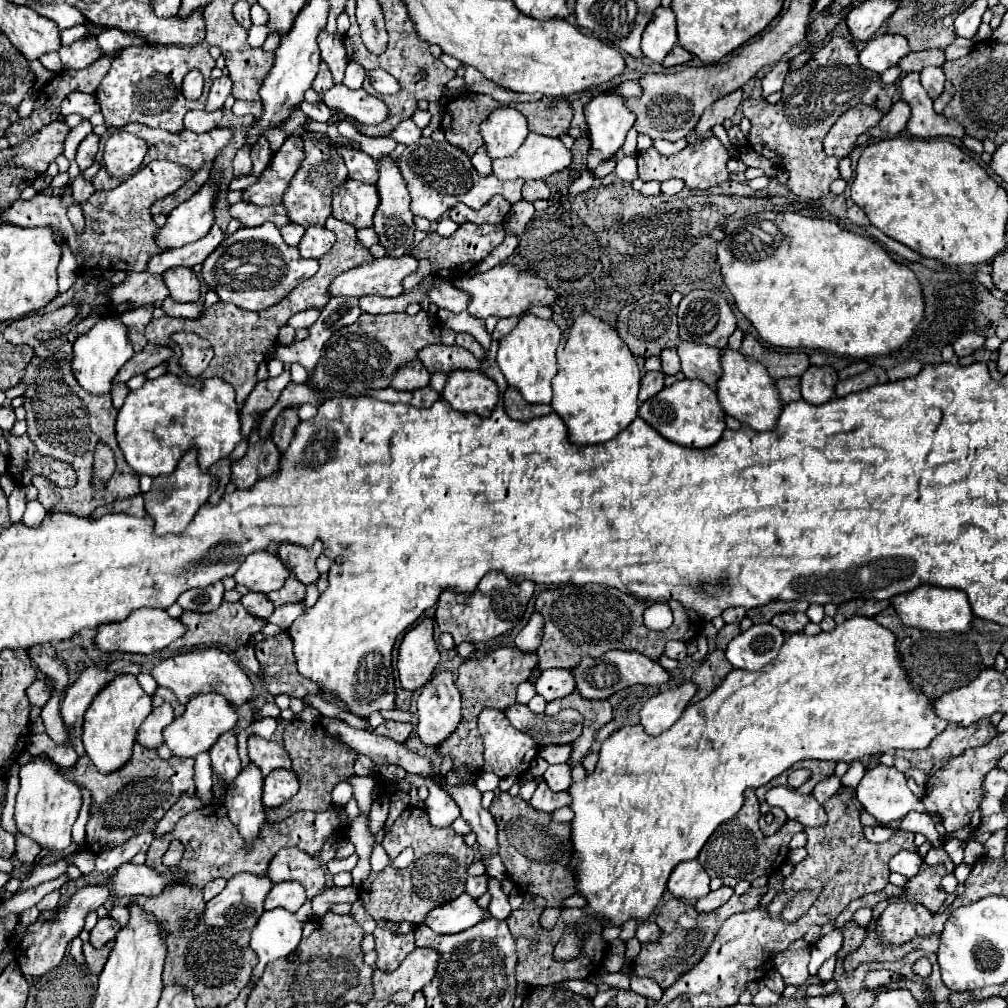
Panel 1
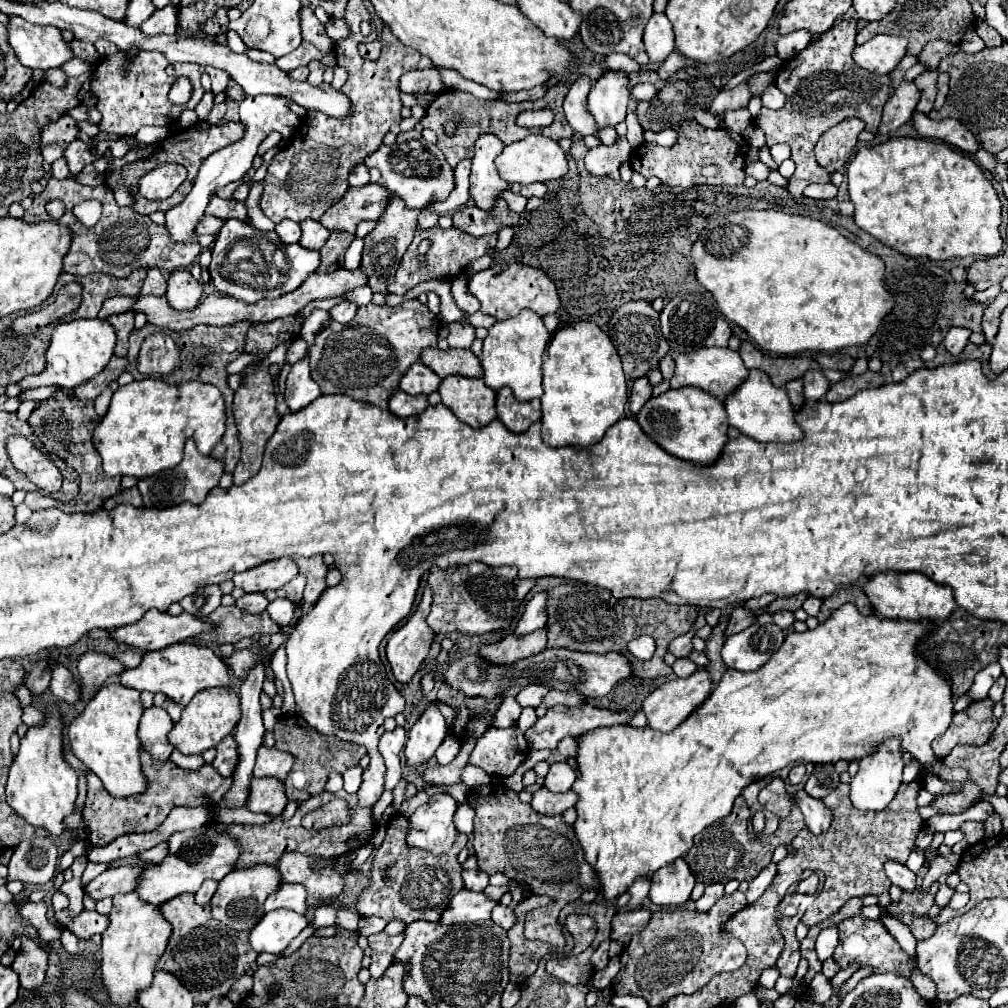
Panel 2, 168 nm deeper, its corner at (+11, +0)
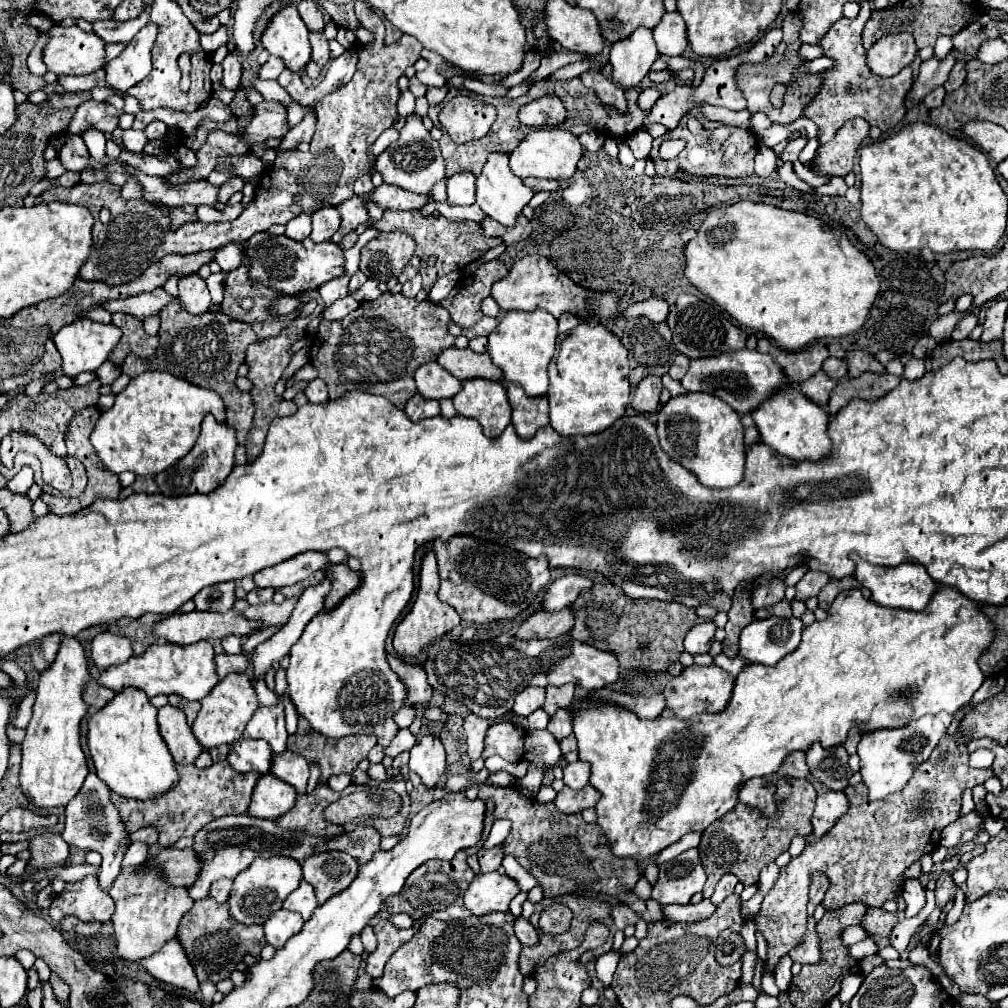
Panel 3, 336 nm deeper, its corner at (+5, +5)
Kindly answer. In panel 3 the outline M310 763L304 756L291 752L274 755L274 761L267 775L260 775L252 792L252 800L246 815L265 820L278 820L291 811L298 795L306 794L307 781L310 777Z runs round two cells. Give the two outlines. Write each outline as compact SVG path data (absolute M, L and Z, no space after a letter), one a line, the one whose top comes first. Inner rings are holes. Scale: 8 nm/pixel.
M287 749L285 753L274 755L270 774L276 779L283 780L283 783L290 784L298 795L302 795L306 794L307 790L309 765L304 756Z
M272 774L260 775L252 792L246 815L265 820L278 820L291 811L298 794L290 784L276 779Z

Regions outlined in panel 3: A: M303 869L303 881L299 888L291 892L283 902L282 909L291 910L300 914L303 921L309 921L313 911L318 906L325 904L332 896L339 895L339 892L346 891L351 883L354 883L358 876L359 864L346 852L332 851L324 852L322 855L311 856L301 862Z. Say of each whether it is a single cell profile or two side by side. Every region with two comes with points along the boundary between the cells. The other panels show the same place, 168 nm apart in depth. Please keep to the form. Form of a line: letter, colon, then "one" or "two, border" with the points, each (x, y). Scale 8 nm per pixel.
A: two, border (303, 879), (313, 888), (316, 900), (320, 904)

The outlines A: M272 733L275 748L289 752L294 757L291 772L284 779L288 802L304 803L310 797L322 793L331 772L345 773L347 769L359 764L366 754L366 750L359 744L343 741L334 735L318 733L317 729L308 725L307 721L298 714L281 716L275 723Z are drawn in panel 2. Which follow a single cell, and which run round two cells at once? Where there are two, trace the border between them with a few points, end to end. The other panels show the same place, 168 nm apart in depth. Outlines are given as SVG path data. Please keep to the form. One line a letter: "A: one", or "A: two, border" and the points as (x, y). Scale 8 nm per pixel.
A: one

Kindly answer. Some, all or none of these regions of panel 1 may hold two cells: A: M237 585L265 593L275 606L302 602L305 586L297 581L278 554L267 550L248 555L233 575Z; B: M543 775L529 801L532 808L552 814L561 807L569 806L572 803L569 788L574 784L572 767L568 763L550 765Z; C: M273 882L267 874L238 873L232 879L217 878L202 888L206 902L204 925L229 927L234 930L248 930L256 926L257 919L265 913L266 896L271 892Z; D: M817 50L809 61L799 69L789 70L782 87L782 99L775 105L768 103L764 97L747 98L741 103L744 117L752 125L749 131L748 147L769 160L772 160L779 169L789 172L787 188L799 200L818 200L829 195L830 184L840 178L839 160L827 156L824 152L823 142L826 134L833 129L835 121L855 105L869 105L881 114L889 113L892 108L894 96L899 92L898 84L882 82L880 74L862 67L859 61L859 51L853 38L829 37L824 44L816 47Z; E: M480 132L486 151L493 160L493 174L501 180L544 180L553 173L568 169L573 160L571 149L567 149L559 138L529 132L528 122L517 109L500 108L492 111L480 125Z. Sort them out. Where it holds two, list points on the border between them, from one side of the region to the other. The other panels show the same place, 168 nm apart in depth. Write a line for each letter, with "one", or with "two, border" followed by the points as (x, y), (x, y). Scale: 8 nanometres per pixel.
A: two, border (291, 574), (282, 586), (267, 594)
B: two, border (542, 778), (554, 791), (568, 791)
C: two, border (227, 880), (223, 888), (206, 902)
D: one
E: two, border (528, 131), (521, 144), (512, 154), (493, 160)

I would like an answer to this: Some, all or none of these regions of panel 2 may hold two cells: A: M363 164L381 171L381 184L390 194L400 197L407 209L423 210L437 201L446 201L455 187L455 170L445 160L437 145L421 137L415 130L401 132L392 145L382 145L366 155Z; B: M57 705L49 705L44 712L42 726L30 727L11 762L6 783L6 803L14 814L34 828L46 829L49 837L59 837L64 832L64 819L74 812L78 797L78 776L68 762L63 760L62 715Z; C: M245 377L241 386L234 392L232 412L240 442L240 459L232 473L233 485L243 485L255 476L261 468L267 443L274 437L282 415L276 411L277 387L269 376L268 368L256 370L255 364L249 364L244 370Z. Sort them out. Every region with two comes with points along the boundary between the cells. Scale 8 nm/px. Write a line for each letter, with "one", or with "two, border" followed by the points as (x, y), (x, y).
A: one
B: one
C: one

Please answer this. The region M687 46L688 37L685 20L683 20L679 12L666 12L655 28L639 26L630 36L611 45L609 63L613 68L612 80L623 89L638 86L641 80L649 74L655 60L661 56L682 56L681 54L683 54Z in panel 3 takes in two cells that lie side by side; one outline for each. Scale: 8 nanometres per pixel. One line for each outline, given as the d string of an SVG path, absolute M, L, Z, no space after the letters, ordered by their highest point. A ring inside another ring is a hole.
M669 11L653 29L653 37L661 56L682 56L688 46L687 27L681 14Z
M646 26L637 27L630 36L612 44L610 50L609 63L613 68L612 80L623 89L638 86L641 80L649 74L655 60L661 57L653 37L653 29Z

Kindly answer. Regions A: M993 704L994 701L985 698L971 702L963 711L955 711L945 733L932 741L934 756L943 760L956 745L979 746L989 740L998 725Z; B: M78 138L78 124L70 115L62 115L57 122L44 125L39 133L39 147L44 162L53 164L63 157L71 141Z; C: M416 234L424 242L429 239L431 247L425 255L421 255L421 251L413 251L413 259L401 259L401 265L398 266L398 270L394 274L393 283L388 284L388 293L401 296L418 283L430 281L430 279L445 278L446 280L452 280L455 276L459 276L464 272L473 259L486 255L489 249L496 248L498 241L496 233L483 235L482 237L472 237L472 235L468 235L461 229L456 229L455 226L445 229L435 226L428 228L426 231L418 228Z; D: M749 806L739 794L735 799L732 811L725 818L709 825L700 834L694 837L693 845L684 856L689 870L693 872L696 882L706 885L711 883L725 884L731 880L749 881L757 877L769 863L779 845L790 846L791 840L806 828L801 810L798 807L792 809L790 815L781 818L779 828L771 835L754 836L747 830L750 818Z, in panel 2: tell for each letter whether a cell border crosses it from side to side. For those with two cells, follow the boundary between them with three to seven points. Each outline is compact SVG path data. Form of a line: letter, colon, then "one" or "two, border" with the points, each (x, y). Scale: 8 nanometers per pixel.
A: one
B: two, border (64, 149), (53, 142), (40, 150)
C: one
D: one

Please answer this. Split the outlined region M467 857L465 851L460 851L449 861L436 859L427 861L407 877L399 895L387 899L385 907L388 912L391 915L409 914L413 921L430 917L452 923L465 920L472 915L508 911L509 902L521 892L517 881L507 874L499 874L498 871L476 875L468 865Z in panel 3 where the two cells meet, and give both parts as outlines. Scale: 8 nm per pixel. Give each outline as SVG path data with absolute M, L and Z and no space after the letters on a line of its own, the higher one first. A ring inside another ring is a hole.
M460 851L449 861L436 859L427 861L407 877L399 895L393 895L387 899L385 907L388 912L391 915L409 914L413 921L430 917L452 923L471 917L471 911L464 904L464 895L476 874L468 865L467 857L465 851Z
M498 871L480 873L467 887L464 904L475 916L505 912L519 892L521 887L507 874L499 874Z

